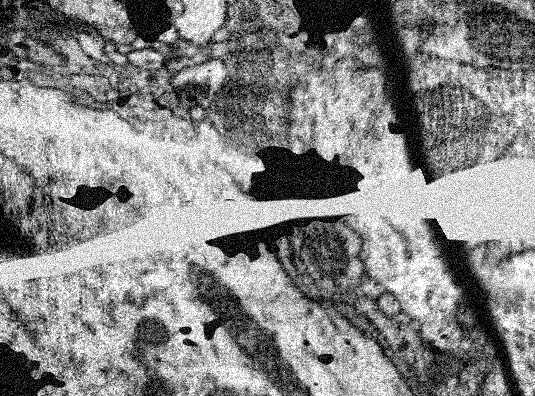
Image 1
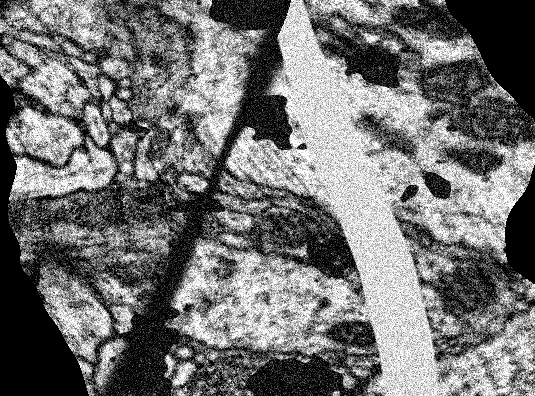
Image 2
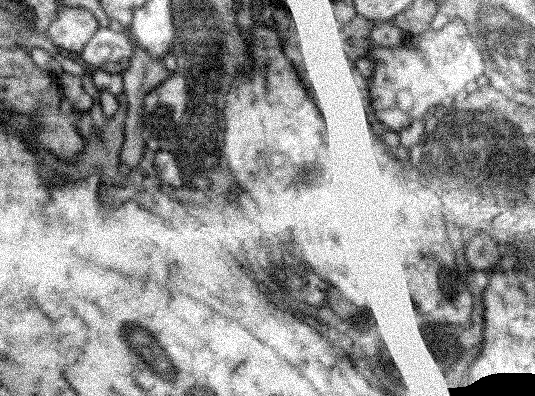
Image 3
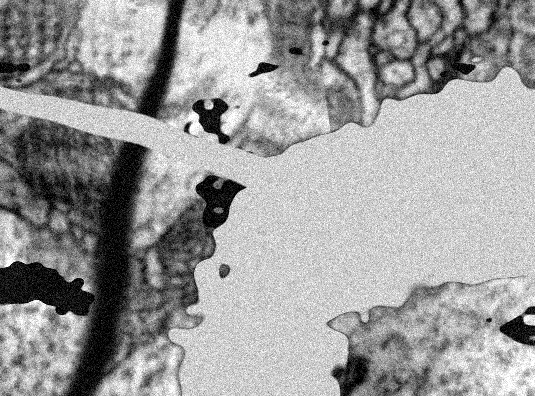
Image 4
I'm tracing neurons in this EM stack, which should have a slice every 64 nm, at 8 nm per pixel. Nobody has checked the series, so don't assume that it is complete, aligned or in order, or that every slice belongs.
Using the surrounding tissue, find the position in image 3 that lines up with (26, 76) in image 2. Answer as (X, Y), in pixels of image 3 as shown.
(49, 2)

